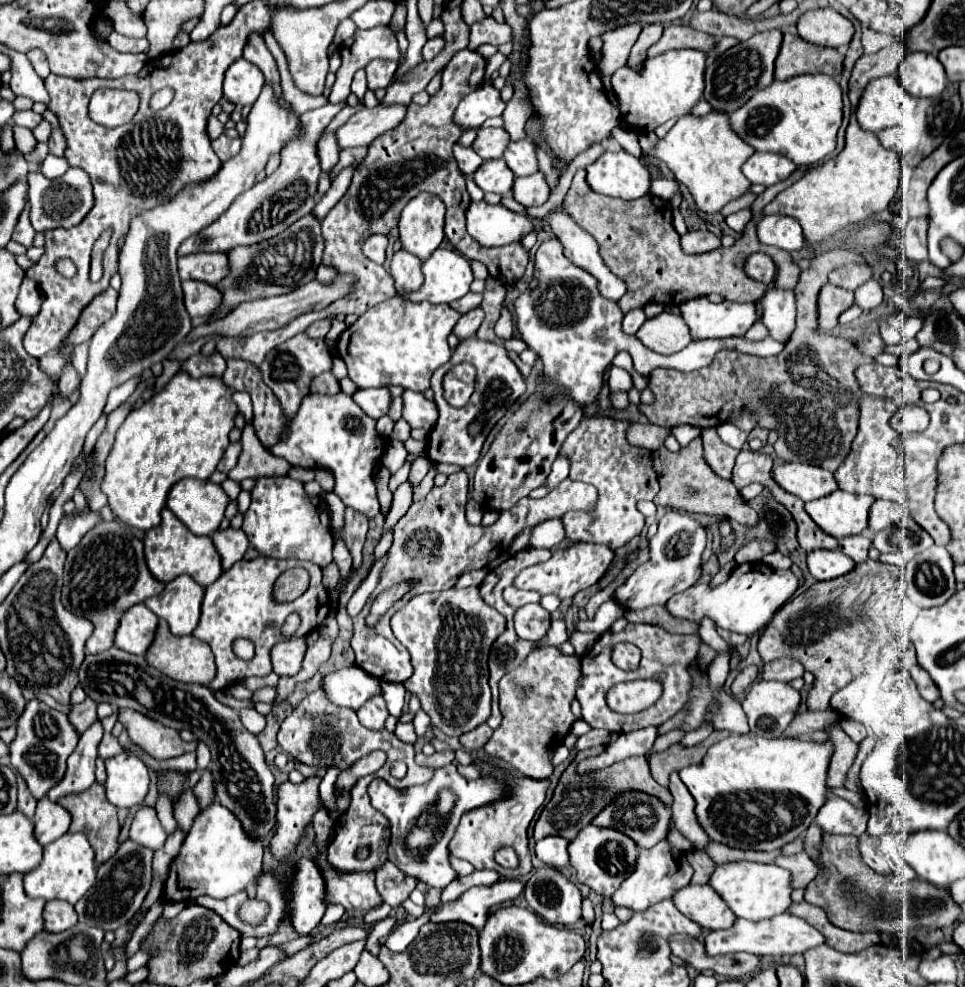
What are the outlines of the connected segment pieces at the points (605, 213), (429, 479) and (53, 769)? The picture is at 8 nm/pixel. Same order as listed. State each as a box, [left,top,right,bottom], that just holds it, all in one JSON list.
[[564,169,810,313],[412,463,437,502],[10,699,78,799]]

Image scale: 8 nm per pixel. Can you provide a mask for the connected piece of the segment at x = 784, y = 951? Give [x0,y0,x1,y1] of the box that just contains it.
[704,913,826,957]

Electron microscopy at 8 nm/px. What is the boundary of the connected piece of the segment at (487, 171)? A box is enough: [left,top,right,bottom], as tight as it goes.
[474,159,514,195]

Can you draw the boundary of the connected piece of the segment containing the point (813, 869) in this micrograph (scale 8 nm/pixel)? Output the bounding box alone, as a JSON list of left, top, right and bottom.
[774,851,818,889]

